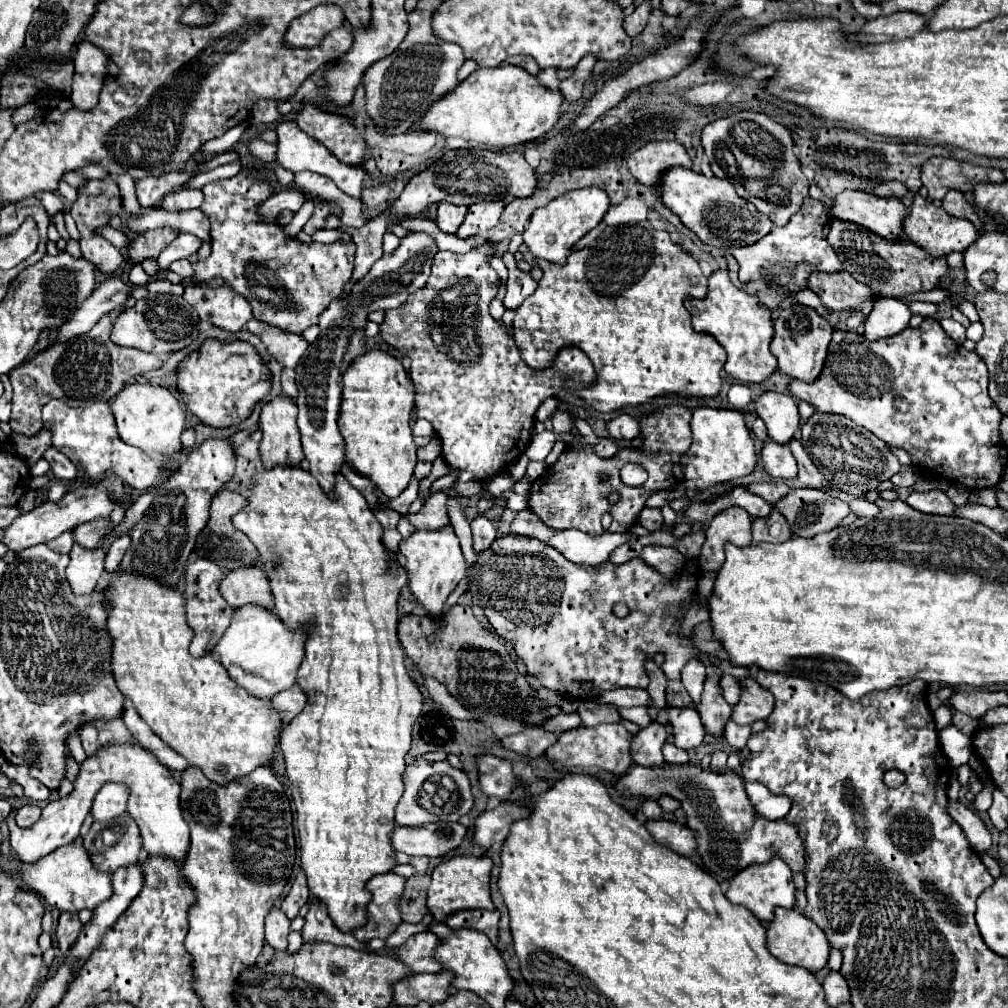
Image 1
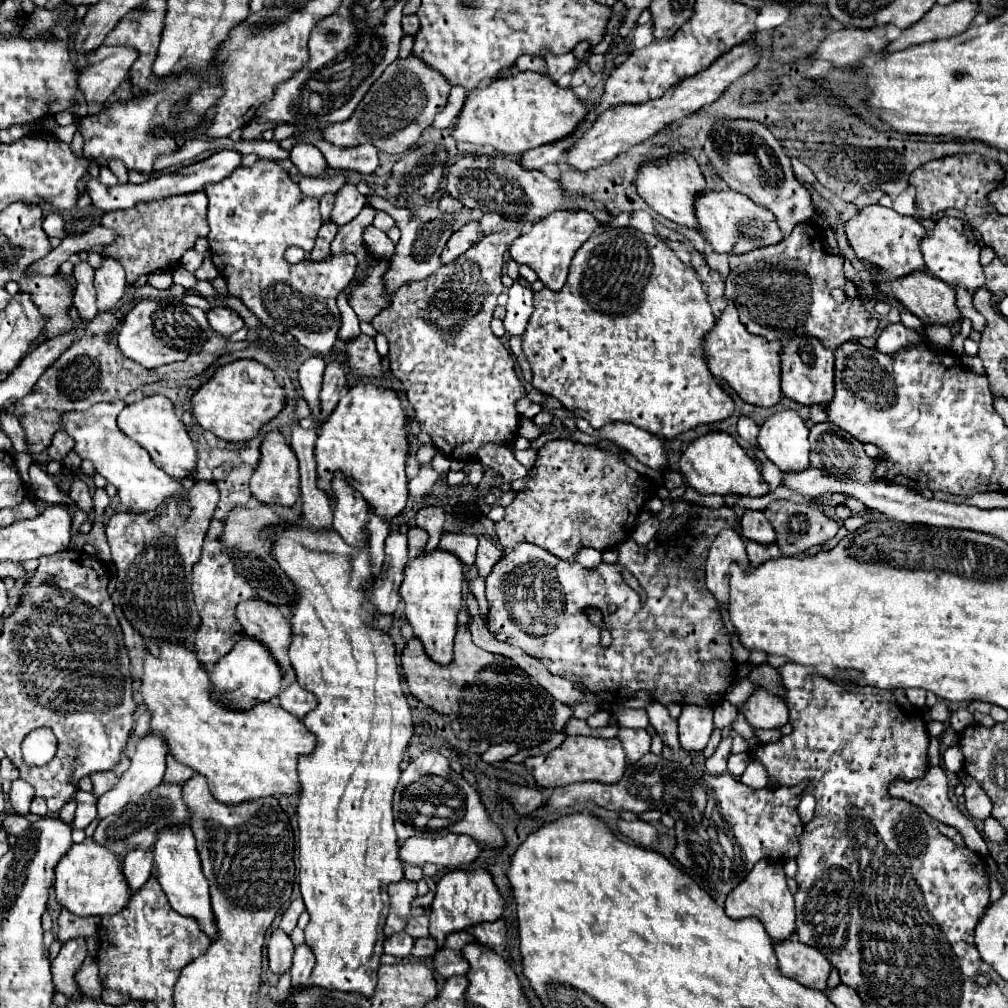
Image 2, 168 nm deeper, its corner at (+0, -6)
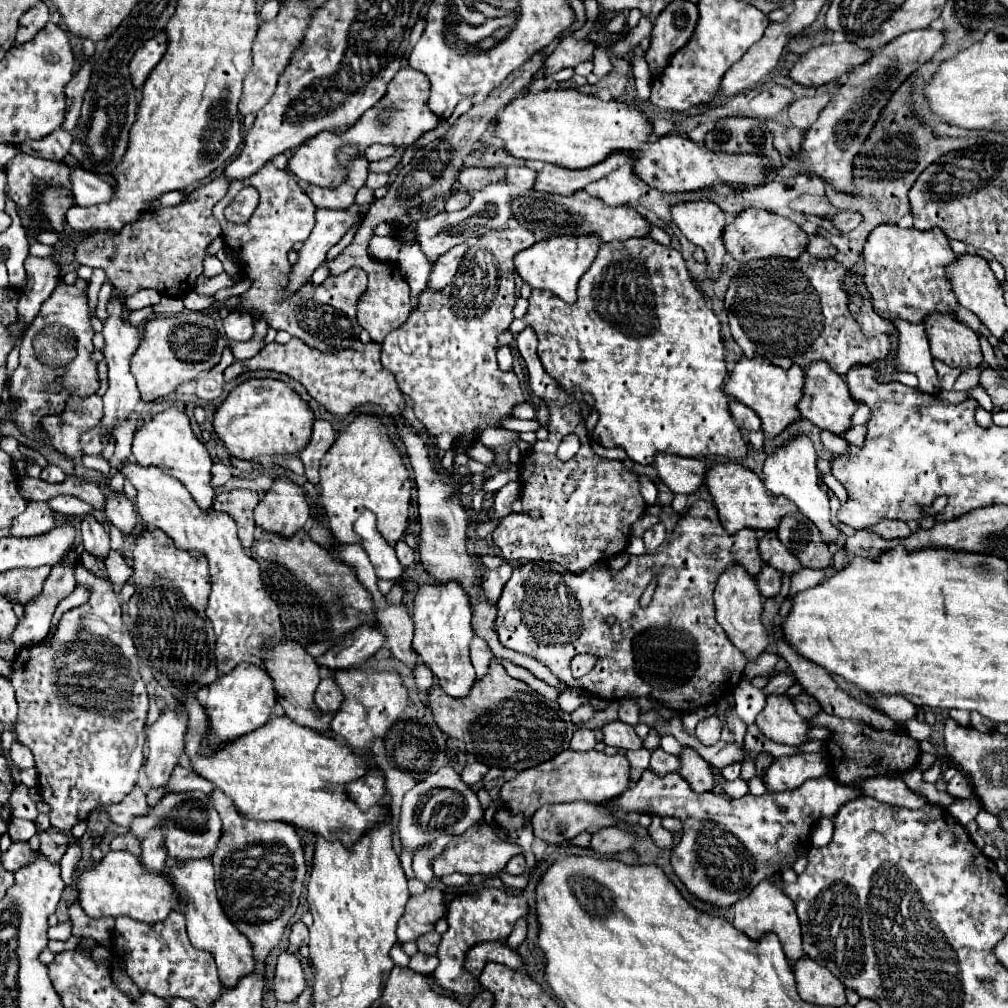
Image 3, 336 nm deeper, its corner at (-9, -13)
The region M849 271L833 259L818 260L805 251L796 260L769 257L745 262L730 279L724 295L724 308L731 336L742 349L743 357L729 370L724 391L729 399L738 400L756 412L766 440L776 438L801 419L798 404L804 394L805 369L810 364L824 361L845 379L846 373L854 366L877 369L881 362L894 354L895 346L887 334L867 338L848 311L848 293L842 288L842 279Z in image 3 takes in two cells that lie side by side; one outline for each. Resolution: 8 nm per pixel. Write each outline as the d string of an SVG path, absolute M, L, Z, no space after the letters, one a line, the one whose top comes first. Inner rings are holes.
M808 251L796 260L769 257L743 263L730 279L724 295L724 308L731 336L742 349L743 357L751 359L758 355L784 370L795 365L806 369L814 362L824 361L842 379L845 379L846 373L854 366L877 369L881 362L892 357L895 346L891 344L889 336L879 334L867 338L848 311L848 293L842 288L842 279L849 271L833 259L818 260Z
M755 355L751 359L741 357L739 362L733 365L733 369L728 372L724 391L729 399L738 400L756 412L766 440L772 440L801 419L798 404L803 398L804 385L805 369L802 367L795 365L784 370L780 366L774 366L766 358Z

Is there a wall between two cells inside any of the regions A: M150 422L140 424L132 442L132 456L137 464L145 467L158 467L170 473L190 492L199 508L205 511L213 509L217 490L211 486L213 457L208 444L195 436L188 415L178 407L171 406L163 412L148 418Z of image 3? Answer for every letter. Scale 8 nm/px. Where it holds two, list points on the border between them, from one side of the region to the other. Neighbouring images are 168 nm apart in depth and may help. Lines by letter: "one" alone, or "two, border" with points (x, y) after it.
A: one

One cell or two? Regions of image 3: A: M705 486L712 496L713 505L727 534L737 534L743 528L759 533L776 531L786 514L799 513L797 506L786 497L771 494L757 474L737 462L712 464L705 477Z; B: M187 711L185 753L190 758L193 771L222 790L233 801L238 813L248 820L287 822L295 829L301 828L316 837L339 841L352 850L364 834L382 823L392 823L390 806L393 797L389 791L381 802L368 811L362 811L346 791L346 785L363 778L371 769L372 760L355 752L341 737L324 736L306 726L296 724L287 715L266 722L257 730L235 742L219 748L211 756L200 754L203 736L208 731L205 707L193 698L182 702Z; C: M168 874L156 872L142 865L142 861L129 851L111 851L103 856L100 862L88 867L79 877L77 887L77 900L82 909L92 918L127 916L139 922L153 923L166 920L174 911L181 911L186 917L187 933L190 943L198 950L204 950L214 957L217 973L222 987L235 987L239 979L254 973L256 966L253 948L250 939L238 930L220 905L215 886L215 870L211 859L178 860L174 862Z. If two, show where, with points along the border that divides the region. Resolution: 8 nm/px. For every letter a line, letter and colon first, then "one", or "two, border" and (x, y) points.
A: one
B: one
C: two, border (166, 875), (170, 878), (175, 890), (183, 899), (180, 909)

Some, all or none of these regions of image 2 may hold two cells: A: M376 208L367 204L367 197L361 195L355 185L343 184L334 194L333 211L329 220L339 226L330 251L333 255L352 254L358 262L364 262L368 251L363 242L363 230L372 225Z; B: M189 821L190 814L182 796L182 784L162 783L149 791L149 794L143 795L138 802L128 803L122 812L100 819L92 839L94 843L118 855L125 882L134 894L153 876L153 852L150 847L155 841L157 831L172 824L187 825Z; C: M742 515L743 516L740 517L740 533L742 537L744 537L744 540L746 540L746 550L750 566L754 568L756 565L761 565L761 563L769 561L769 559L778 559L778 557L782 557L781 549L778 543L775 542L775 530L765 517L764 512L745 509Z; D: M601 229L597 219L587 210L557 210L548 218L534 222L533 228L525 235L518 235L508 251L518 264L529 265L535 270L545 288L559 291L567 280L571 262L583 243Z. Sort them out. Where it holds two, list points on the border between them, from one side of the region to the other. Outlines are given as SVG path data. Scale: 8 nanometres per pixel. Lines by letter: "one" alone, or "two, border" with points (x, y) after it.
A: two, border (367, 205), (353, 218), (339, 226)
B: two, border (149, 850), (142, 848), (130, 850), (123, 858), (123, 861)
C: two, border (746, 540), (764, 543), (774, 542)
D: one

